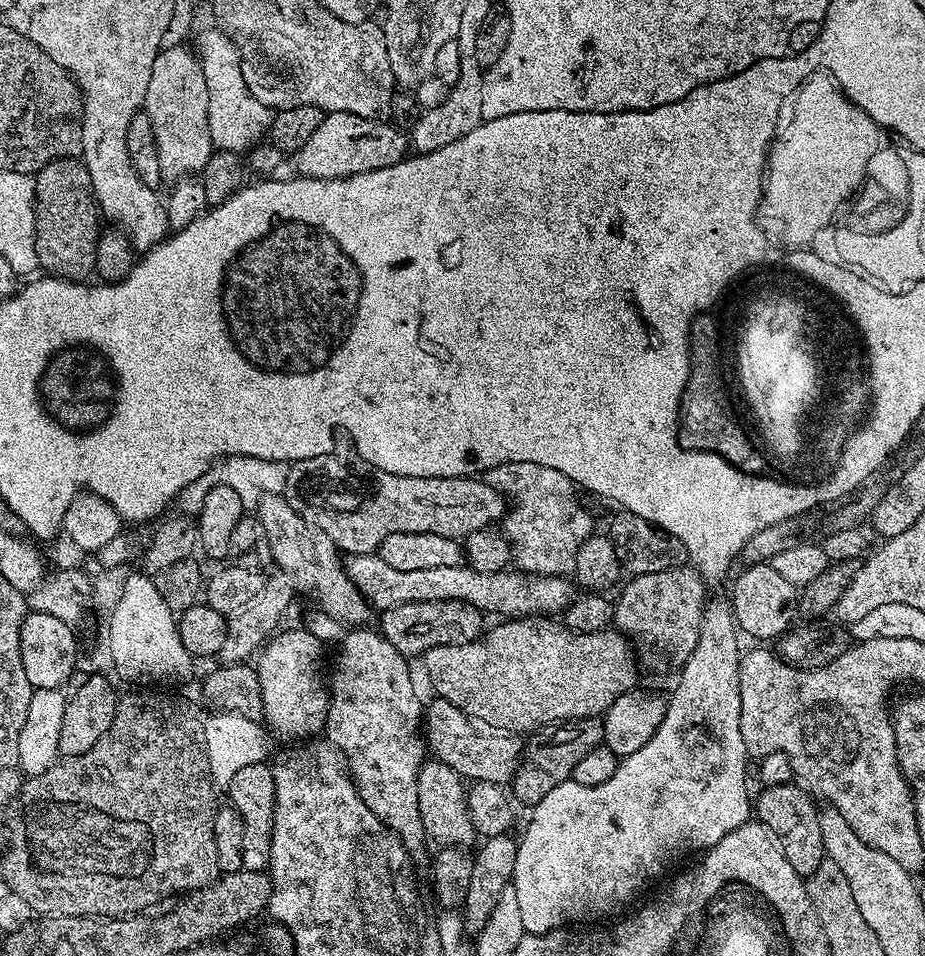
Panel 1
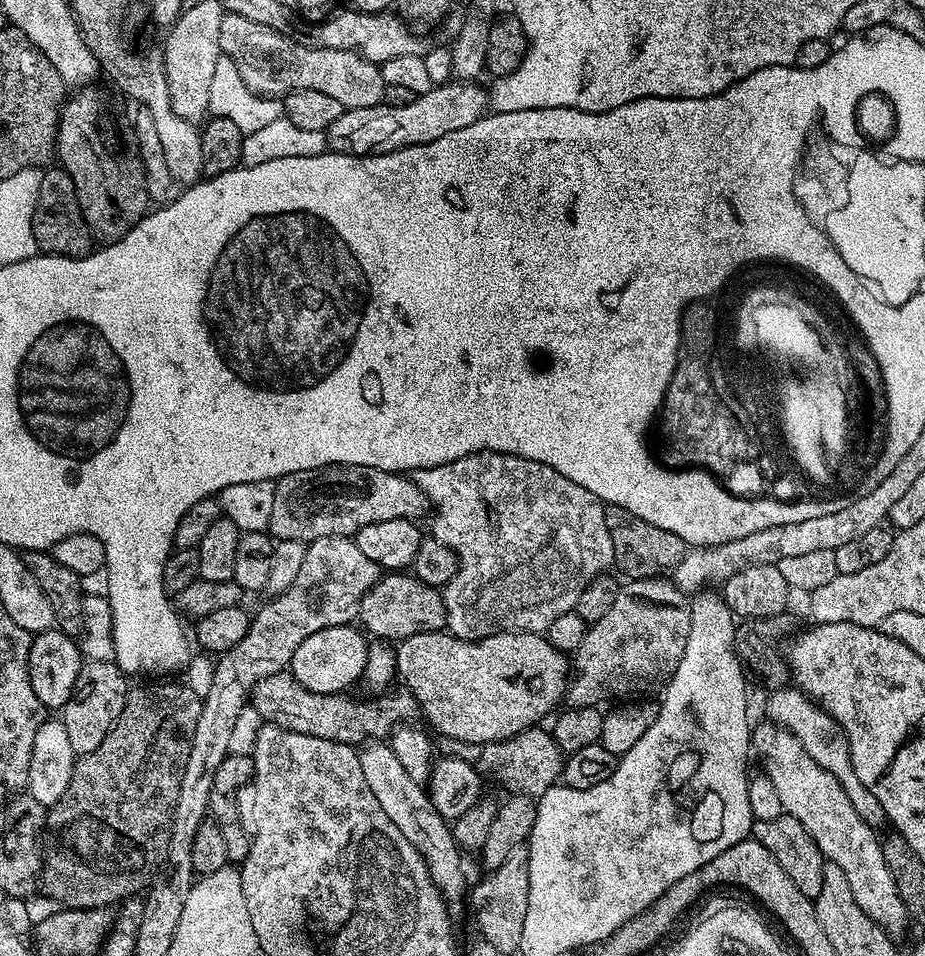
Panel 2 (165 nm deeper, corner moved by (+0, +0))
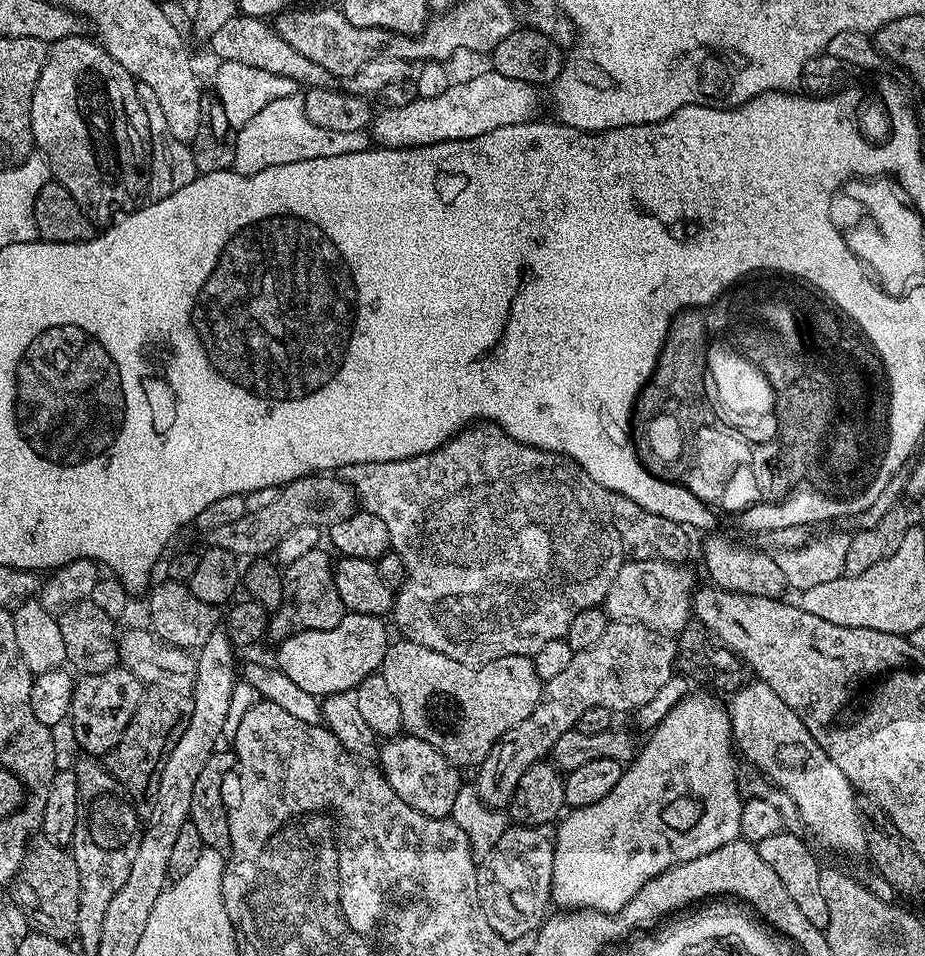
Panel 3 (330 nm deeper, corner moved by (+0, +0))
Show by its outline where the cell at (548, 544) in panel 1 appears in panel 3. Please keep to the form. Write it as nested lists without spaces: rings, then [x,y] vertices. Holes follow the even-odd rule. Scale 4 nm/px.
[[[495,422],[470,424],[451,436],[438,450],[418,454],[409,460],[346,466],[342,469],[342,479],[356,491],[356,499],[363,511],[378,514],[378,518],[386,522],[386,530],[390,530],[391,551],[397,552],[404,563],[406,577],[395,593],[390,613],[391,619],[396,619],[399,635],[410,642],[418,642],[418,646],[438,650],[438,654],[446,654],[446,658],[454,658],[454,662],[475,666],[503,656],[535,657],[546,642],[565,639],[570,622],[574,622],[582,610],[603,605],[614,578],[618,578],[618,570],[626,562],[622,538],[618,538],[614,518],[610,518],[606,489],[594,482],[594,478],[590,478],[590,474],[586,474],[586,470],[579,468],[569,456],[518,442]]]

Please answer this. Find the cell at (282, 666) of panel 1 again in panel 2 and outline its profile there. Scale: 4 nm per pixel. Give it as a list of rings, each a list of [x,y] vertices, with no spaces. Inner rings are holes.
[[[352,624],[342,626],[330,626],[318,630],[318,634],[310,634],[306,642],[302,642],[294,650],[290,671],[292,677],[306,690],[318,694],[344,694],[349,691],[352,683],[359,681],[364,674],[366,666],[366,654],[368,653],[369,641],[365,633],[359,627]]]

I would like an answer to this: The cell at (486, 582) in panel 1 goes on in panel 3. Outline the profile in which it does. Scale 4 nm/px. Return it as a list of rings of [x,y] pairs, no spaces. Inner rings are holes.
[[[323,547],[306,550],[302,558],[283,569],[284,593],[280,607],[270,616],[270,632],[277,641],[285,640],[294,632],[330,630],[342,622],[346,609],[334,582],[334,560],[324,553]]]

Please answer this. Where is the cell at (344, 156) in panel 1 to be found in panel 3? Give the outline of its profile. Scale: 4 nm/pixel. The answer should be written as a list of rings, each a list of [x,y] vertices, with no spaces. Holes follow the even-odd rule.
[[[494,70],[487,71],[480,72],[477,76],[462,81],[461,84],[449,83],[446,91],[435,98],[425,100],[418,98],[414,102],[410,102],[410,106],[384,108],[381,116],[379,113],[370,125],[371,139],[382,148],[417,148],[423,144],[478,138],[478,134],[490,134],[490,130],[498,130],[502,126],[527,124],[537,115],[536,107],[540,104],[540,96],[536,93],[539,92],[537,85],[506,78]]]

